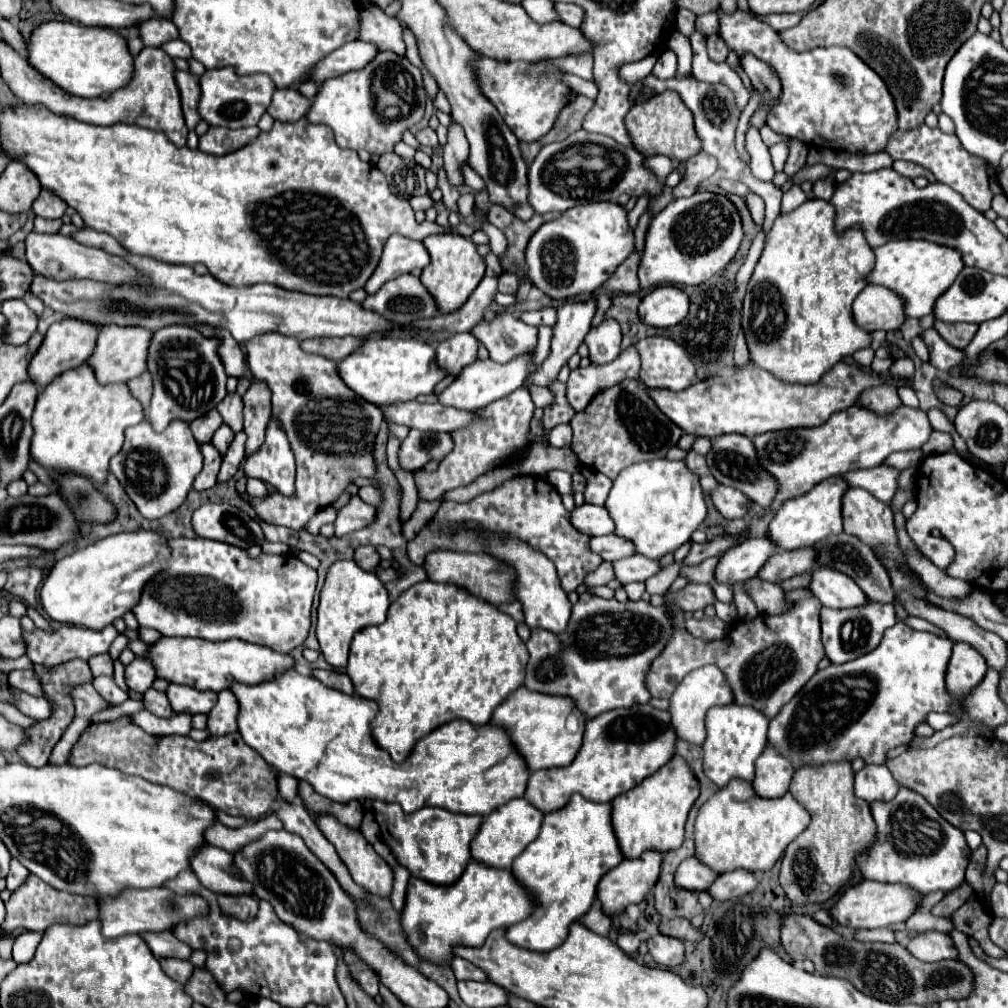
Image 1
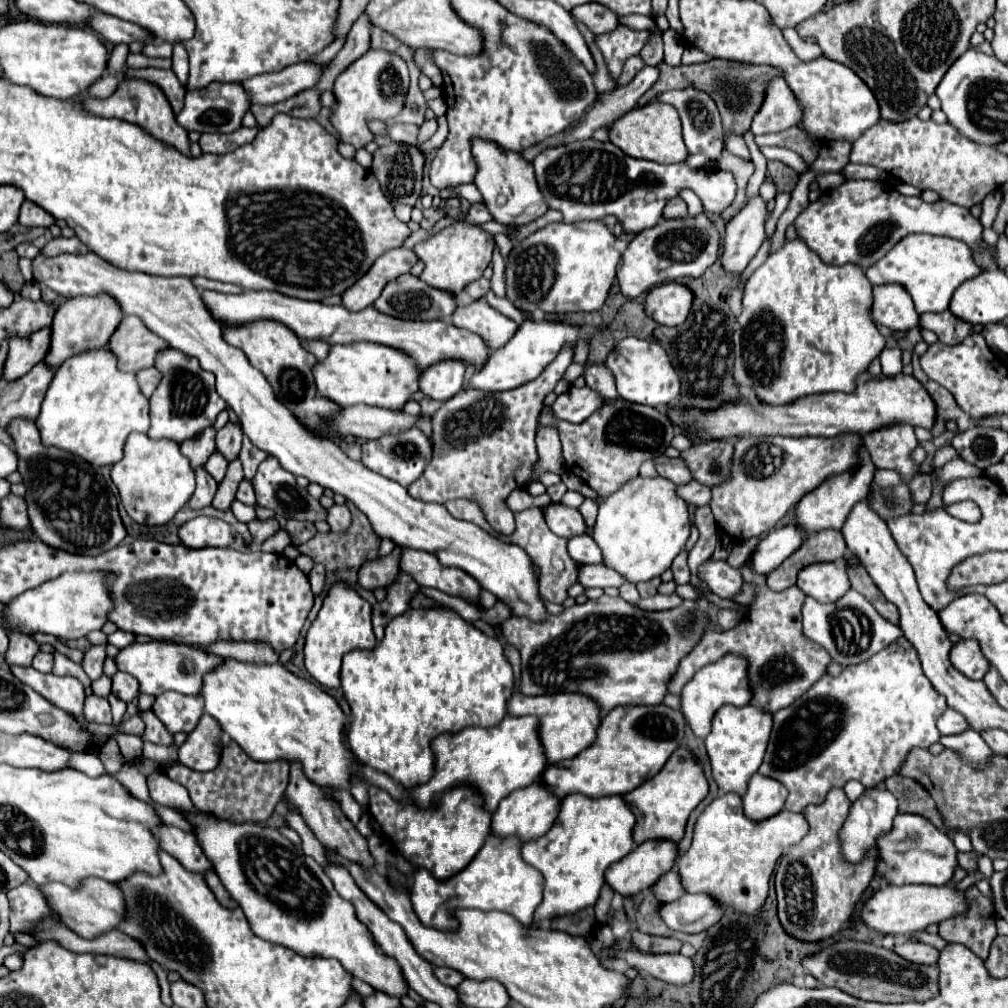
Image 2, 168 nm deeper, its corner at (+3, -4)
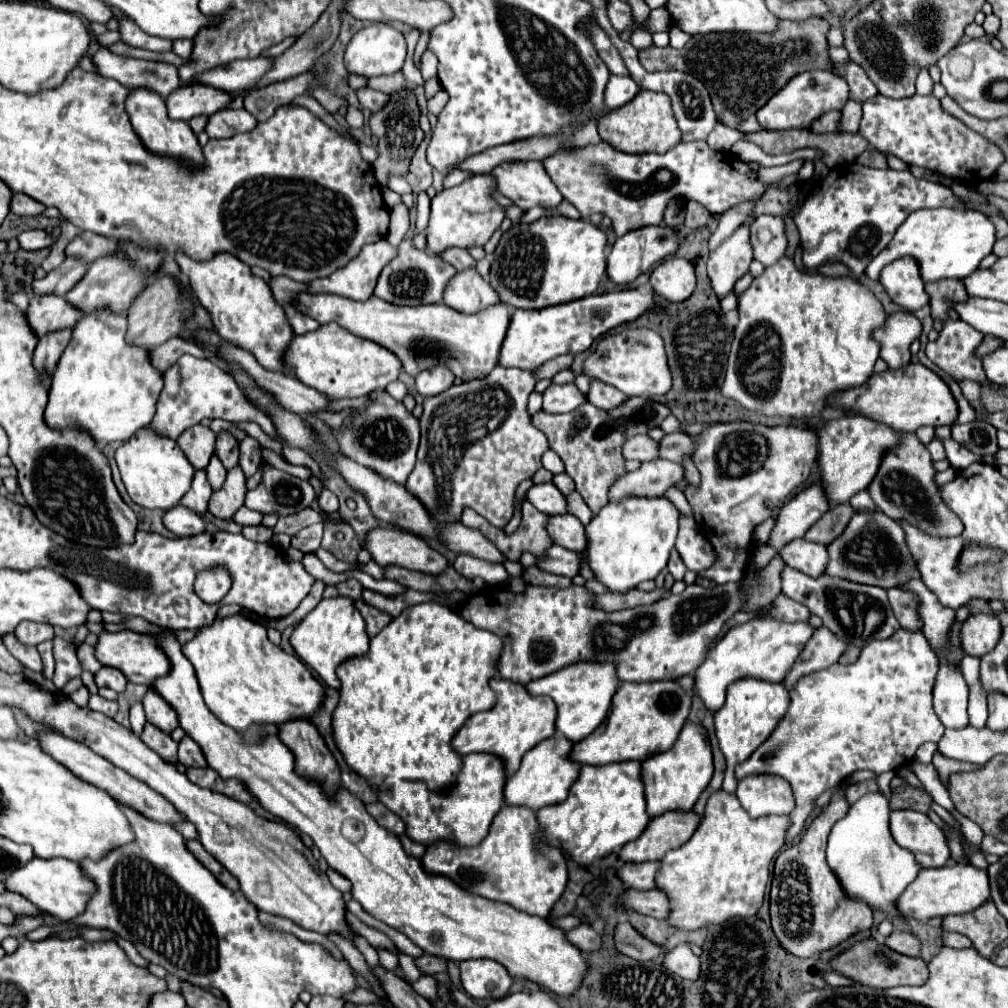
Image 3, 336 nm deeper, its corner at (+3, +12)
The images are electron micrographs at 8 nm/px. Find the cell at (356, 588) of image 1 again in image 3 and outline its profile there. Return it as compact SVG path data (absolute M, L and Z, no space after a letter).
M342 596L320 600L320 604L302 618L290 636L290 644L300 660L316 670L322 682L334 690L338 690L336 668L350 658L364 656L368 652L368 642L370 638L366 636L366 624L362 624L362 616L358 616L354 602Z

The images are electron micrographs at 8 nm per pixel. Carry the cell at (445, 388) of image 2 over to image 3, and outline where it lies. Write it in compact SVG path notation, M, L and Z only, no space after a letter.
M440 364L438 368L430 368L416 376L416 390L420 396L430 398L430 396L438 396L440 392L448 390L452 382L454 382L454 374L448 372L444 364Z

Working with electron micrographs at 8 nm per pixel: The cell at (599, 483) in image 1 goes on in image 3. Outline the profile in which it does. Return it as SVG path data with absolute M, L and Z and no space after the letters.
M572 492L566 496L566 502L568 502L568 514L576 516L584 526L592 520L590 516L590 508L586 508L586 504L582 504L582 496L578 496L578 492Z

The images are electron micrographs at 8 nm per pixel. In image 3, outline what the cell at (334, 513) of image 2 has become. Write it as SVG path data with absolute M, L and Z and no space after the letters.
M322 490L322 494L318 496L318 506L320 506L320 510L324 512L324 514L332 514L332 512L336 512L338 510L338 498L330 492L330 490Z

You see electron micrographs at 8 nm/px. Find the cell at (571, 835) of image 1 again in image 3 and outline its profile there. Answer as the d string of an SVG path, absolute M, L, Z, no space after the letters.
M628 760L622 764L606 764L598 768L582 766L578 780L570 788L564 802L538 810L538 822L544 826L544 838L556 848L564 848L572 860L588 868L596 858L608 856L634 840L650 822L646 812L642 762Z

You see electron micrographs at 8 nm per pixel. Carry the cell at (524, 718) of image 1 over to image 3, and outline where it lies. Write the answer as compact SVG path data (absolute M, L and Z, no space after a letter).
M574 662L546 678L538 678L526 684L530 694L546 694L556 702L556 728L572 742L590 736L602 724L602 720L608 716L608 708L618 686L620 680L616 674L616 666L612 662Z

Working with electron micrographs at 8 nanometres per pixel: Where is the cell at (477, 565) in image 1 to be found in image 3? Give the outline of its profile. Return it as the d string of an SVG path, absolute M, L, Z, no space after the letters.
M374 528L362 544L380 566L402 566L408 570L438 574L446 570L446 558L418 536L396 528Z

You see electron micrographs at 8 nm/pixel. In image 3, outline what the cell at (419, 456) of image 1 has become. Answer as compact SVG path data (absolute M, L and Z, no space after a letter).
M374 390L368 396L370 406L364 410L352 412L350 418L346 418L340 426L340 430L334 430L336 442L340 446L340 454L370 468L378 476L392 480L396 484L404 484L410 472L414 470L416 462L416 450L420 440L420 428L418 418L414 418L402 402L388 396L384 390Z

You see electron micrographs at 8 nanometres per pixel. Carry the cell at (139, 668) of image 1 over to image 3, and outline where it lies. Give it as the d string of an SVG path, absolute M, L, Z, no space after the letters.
M102 668L102 670L94 676L94 682L96 682L98 688L108 686L108 688L112 688L112 690L116 690L116 692L124 692L124 688L126 688L126 684L128 684L126 676L122 676L122 672L118 672L116 668Z

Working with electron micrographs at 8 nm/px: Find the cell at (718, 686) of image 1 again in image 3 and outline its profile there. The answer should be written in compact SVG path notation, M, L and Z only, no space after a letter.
M754 618L742 626L734 626L706 654L704 664L696 672L696 692L706 708L716 712L726 700L726 688L738 678L754 676L770 682L782 682L792 664L814 634L808 622L784 622L776 618Z

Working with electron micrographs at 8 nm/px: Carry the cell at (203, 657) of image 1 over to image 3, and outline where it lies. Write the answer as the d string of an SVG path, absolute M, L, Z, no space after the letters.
M120 630L114 634L110 634L110 632L100 634L98 642L94 646L94 654L102 666L118 668L132 684L150 686L158 676L166 674L166 668L170 668L170 664L166 664L166 658L162 656L158 644L154 644L154 638L146 636L146 634L132 632L132 630Z

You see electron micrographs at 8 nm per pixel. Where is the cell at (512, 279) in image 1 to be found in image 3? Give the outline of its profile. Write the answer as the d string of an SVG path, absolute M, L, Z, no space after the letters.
M446 248L440 254L440 258L446 260L448 264L452 264L456 270L462 270L462 268L468 268L468 266L476 266L476 260L462 248Z

